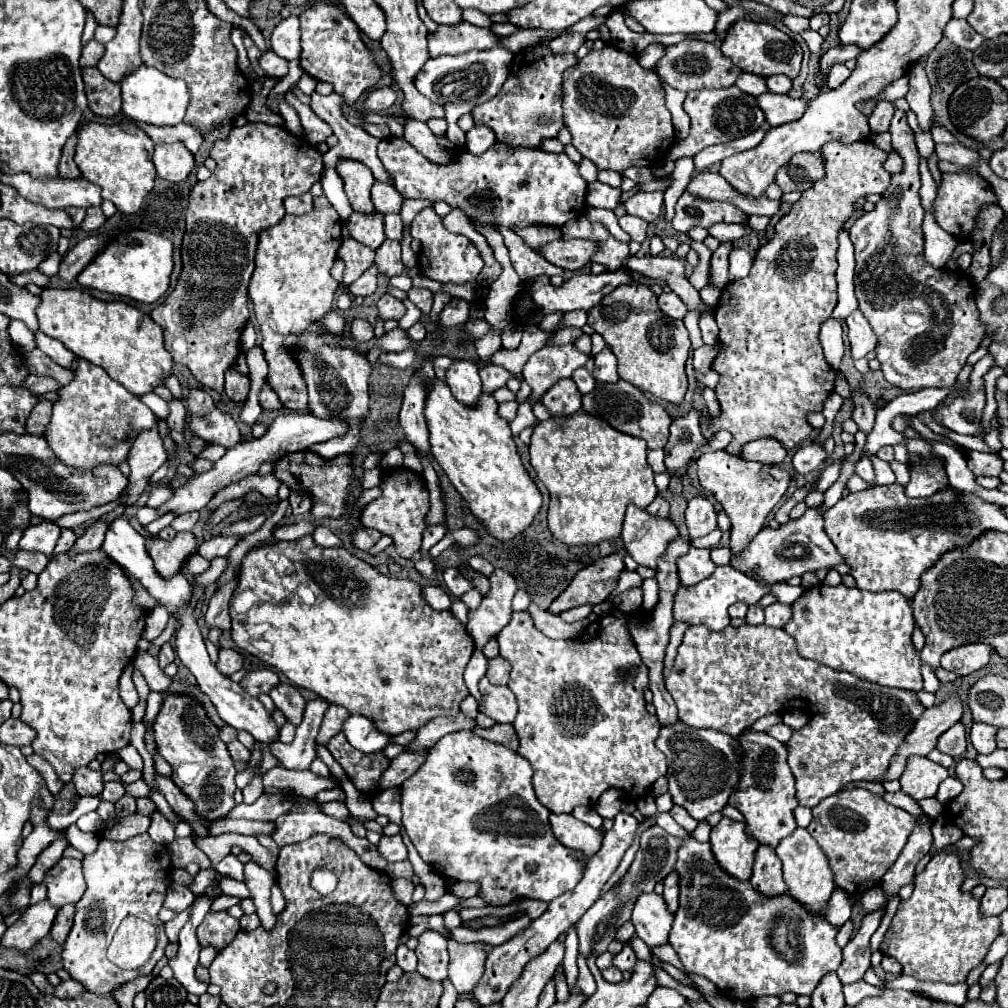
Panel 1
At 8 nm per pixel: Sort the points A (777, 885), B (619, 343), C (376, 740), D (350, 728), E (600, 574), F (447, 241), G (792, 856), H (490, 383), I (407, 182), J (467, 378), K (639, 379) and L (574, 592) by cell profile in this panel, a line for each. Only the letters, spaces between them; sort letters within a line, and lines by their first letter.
A
B K
C D
E L
F
G
H
I
J

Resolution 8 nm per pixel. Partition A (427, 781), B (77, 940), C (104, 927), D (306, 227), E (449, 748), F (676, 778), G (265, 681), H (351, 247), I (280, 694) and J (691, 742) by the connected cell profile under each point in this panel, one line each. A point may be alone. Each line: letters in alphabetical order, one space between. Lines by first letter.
A E
B C
D
F J
G
H
I

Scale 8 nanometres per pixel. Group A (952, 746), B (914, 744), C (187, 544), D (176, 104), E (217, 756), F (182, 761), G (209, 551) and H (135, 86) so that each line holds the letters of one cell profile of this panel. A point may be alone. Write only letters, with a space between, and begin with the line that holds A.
A
B
C
D H
E F
G

